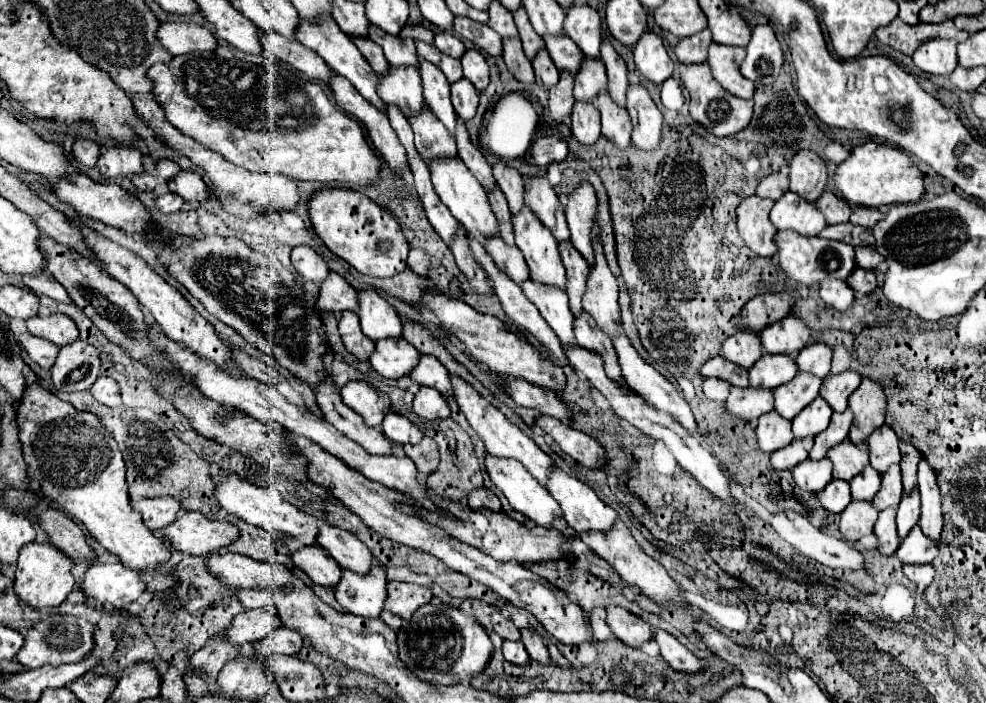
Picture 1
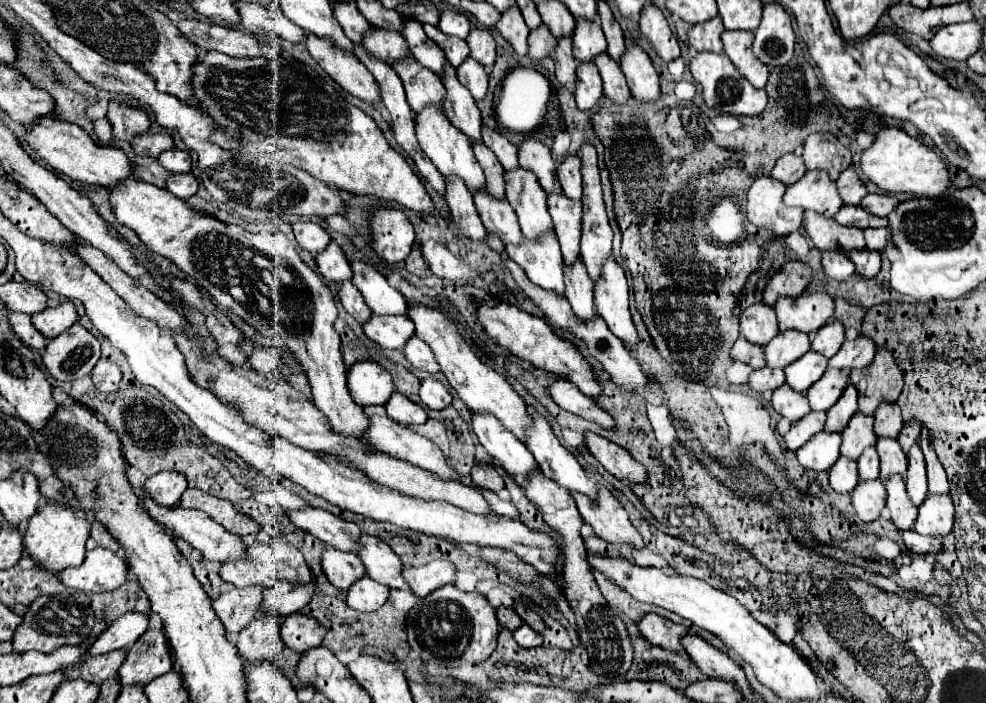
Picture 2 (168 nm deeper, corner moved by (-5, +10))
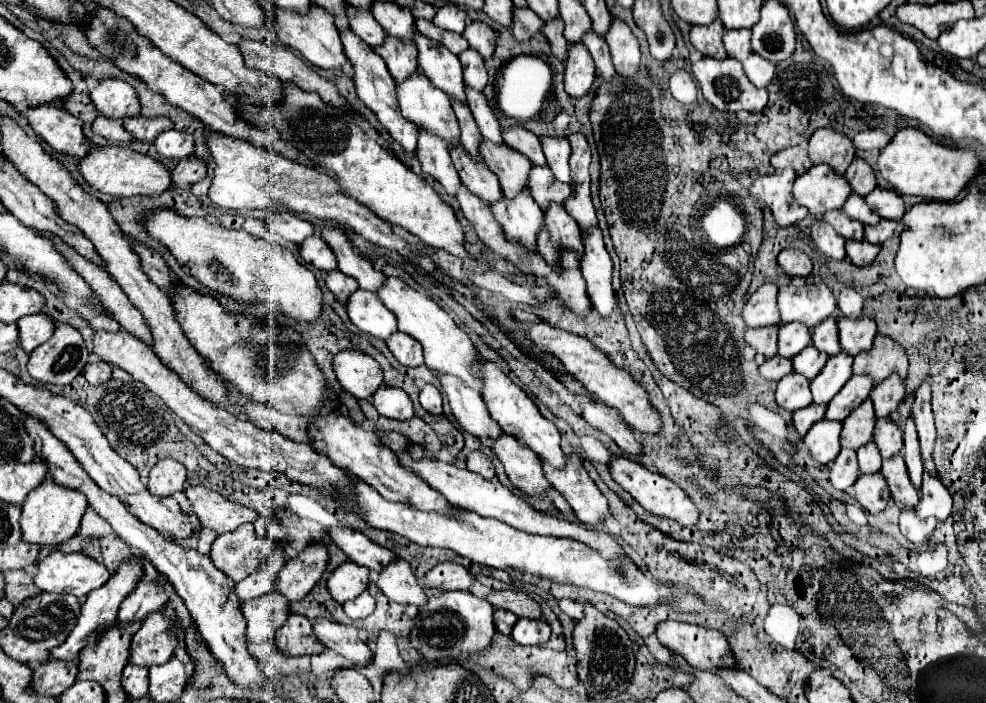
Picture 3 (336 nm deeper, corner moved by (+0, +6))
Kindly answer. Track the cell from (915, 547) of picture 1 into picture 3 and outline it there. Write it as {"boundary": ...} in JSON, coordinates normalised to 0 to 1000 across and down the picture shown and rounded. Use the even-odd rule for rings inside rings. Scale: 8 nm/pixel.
{"boundary":[[[937,670],[937,684],[933,693],[933,716],[929,724],[933,735],[947,733],[953,741],[966,730],[966,704],[957,693],[953,679]]]}

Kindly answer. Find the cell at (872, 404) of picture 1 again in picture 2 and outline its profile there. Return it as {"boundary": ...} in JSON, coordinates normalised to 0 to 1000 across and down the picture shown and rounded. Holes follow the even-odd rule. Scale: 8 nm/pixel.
{"boundary":[[[894,496],[877,528],[865,533],[865,548],[871,556],[871,585],[875,590],[885,590],[896,570],[910,570],[916,553],[916,533],[908,519],[906,505]]]}

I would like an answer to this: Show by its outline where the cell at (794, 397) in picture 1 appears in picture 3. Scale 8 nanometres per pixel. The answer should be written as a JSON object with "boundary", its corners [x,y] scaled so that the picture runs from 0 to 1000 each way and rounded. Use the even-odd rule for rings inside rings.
{"boundary":[[[822,491],[815,499],[811,499],[811,505],[807,505],[803,514],[805,514],[805,528],[813,531],[819,539],[826,539],[838,519],[840,505],[830,499],[826,491]]]}

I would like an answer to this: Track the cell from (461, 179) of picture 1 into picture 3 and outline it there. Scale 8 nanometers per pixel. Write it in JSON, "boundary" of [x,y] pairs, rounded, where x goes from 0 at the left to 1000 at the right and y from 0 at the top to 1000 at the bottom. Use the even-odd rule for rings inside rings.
{"boundary":[[[426,95],[412,115],[402,118],[402,138],[404,138],[408,164],[412,169],[416,169],[420,178],[430,181],[432,186],[438,186],[440,192],[446,192],[454,203],[465,203],[467,183],[465,183],[462,164],[456,149],[456,138],[450,129],[446,129],[444,124],[438,124],[438,115],[428,104]]]}

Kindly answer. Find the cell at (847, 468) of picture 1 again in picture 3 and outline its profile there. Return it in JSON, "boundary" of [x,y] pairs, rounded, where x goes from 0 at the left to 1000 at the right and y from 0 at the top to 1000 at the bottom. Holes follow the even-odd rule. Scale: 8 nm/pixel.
{"boundary":[[[878,568],[878,570],[874,570],[874,576],[870,582],[866,582],[856,596],[856,610],[854,610],[854,622],[852,622],[854,636],[860,636],[860,639],[868,642],[876,630],[884,627],[886,605],[888,605],[886,579],[884,579],[884,570]]]}

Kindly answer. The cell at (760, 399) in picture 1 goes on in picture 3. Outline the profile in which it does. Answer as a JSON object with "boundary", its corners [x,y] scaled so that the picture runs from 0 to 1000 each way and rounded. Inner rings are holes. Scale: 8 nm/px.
{"boundary":[[[785,505],[781,511],[777,511],[773,519],[771,519],[771,531],[775,539],[781,539],[781,542],[791,542],[795,533],[803,531],[803,511],[795,511],[791,505]]]}

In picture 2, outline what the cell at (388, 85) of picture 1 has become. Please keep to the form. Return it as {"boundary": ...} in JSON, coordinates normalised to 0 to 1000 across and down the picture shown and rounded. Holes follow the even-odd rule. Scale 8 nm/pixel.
{"boundary":[[[380,38],[370,53],[368,67],[376,81],[388,87],[390,92],[399,92],[407,84],[417,81],[417,70],[409,50],[399,50],[399,44],[386,44]]]}

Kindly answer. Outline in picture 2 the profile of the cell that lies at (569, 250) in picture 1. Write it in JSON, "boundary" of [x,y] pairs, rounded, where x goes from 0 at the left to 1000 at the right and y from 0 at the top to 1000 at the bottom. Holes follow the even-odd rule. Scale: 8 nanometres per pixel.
{"boundary":[[[557,277],[555,289],[557,289],[557,303],[561,309],[565,340],[569,346],[573,377],[579,380],[587,368],[591,292],[573,283],[573,277]]]}

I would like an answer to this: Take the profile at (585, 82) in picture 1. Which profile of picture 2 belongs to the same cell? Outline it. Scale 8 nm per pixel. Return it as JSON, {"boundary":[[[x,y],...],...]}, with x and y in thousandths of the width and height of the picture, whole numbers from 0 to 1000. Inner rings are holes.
{"boundary":[[[585,33],[585,44],[581,50],[581,78],[589,90],[601,87],[605,78],[616,73],[616,58],[610,44],[610,33]]]}

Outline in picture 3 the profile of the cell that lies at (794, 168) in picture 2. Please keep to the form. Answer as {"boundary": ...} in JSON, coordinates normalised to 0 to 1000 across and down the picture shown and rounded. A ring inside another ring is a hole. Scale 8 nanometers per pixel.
{"boundary":[[[799,209],[799,212],[793,212],[783,220],[783,238],[787,243],[803,238],[803,240],[807,240],[809,249],[813,249],[824,238],[824,229],[815,209]]]}

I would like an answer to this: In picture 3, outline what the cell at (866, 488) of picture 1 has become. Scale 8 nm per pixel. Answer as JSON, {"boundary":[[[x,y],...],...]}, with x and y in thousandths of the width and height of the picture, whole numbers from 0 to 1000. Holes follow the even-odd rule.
{"boundary":[[[886,627],[874,633],[870,639],[870,659],[872,659],[872,670],[874,673],[884,673],[884,670],[892,670],[892,659],[895,659],[895,647],[888,636]]]}

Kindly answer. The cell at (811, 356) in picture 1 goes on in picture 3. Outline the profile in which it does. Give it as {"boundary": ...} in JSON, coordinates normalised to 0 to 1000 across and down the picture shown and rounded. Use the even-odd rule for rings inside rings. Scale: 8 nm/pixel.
{"boundary":[[[840,451],[832,462],[828,462],[826,471],[824,471],[824,485],[826,485],[828,496],[832,496],[840,505],[850,505],[854,499],[854,494],[852,494],[852,485],[850,485],[848,454]]]}

